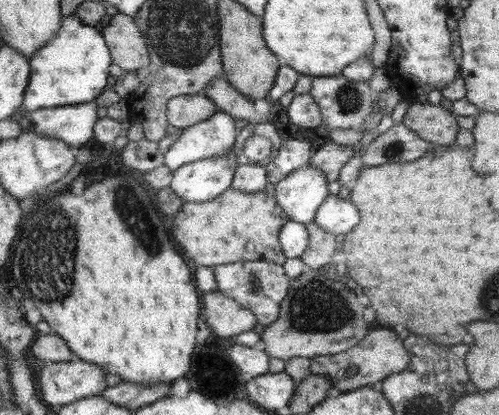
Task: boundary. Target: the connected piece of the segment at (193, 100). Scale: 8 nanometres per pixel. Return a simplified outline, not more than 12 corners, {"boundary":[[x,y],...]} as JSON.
{"boundary":[[204,94],[168,102],[168,121],[184,130],[217,112]]}

